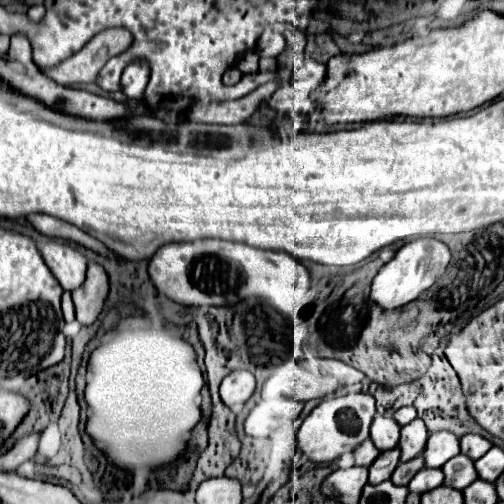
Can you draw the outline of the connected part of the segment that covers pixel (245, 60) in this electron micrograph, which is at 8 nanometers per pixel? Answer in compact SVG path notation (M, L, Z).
M246 52L240 60L238 60L238 70L244 72L244 74L250 74L250 72L258 72L258 54L256 52Z

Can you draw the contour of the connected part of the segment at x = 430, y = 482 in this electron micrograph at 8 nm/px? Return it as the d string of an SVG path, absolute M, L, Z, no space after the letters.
M422 468L412 480L410 480L410 484L408 484L408 490L410 492L416 492L416 494L424 494L424 492L428 492L428 490L434 490L434 488L438 488L440 484L442 484L442 480L444 480L444 474L442 474L442 470L432 470L432 468Z

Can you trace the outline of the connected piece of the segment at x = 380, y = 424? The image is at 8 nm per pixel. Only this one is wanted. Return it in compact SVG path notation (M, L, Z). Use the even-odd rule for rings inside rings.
M376 416L370 428L370 438L378 450L392 450L400 440L400 426L392 418Z

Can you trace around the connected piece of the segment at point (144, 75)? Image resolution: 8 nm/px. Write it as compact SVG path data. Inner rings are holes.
M140 58L140 60L130 62L122 72L122 92L128 98L140 100L148 84L148 76L150 76L150 66L146 60Z

